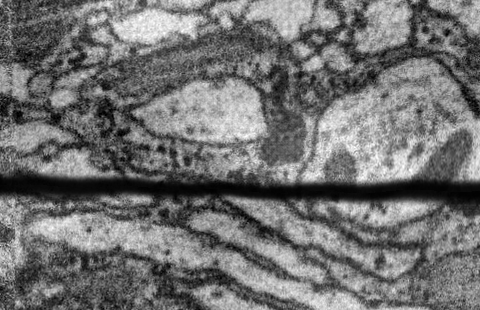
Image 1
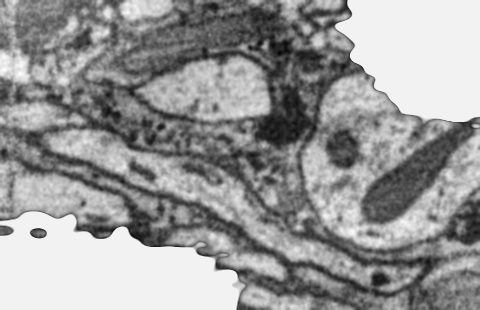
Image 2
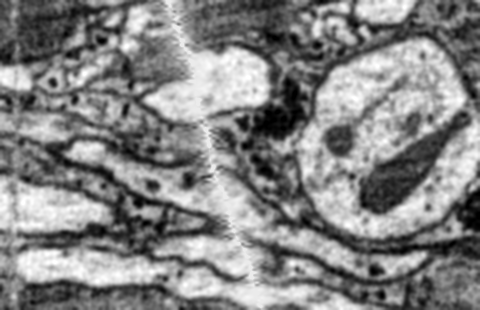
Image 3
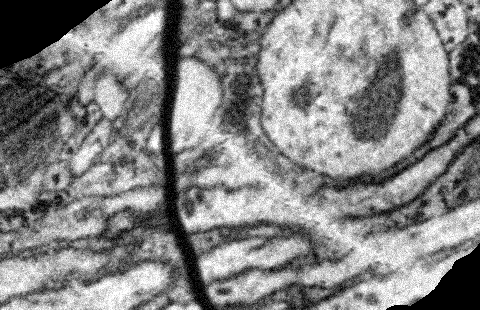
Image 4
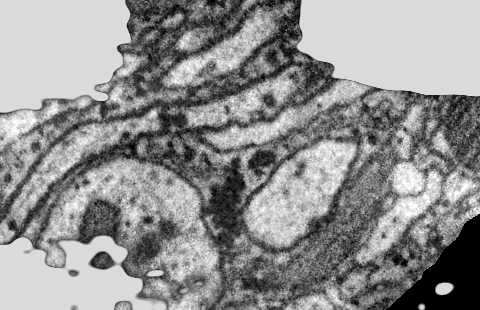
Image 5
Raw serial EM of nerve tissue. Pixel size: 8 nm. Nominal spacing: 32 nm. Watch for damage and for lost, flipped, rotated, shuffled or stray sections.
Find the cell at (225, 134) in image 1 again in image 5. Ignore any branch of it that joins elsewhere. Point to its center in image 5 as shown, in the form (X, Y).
(299, 195)

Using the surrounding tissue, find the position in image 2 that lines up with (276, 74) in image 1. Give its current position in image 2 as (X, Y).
(278, 53)

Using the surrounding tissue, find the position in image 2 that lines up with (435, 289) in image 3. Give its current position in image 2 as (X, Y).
(439, 298)

